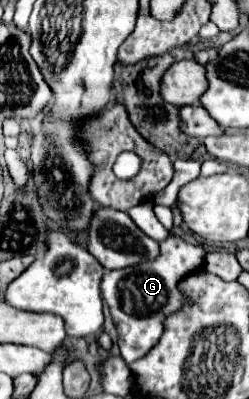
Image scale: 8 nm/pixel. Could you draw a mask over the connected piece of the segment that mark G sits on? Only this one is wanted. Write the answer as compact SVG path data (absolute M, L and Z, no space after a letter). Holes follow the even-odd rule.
M169 234L165 242L159 242L159 250L161 258L155 258L155 262L141 262L137 266L105 272L101 282L103 300L113 316L119 334L119 350L127 364L135 362L137 358L143 358L159 342L165 314L177 312L183 306L183 302L187 302L187 296L179 290L177 284L185 276L197 272L205 262L203 246L189 244L173 234ZM141 310L155 310L155 312L141 314Z

